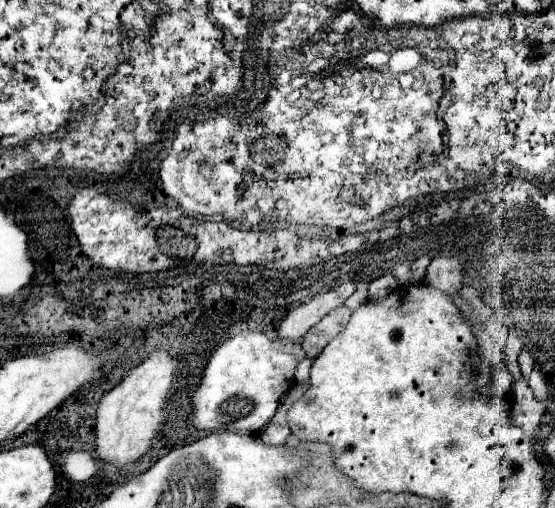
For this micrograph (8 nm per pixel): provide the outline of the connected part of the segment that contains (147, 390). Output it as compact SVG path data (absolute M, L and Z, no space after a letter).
M156 350L148 360L132 368L114 390L102 396L96 412L96 452L102 460L114 466L126 466L148 452L156 430L164 420L162 404L170 394L174 376L176 362L168 352Z

